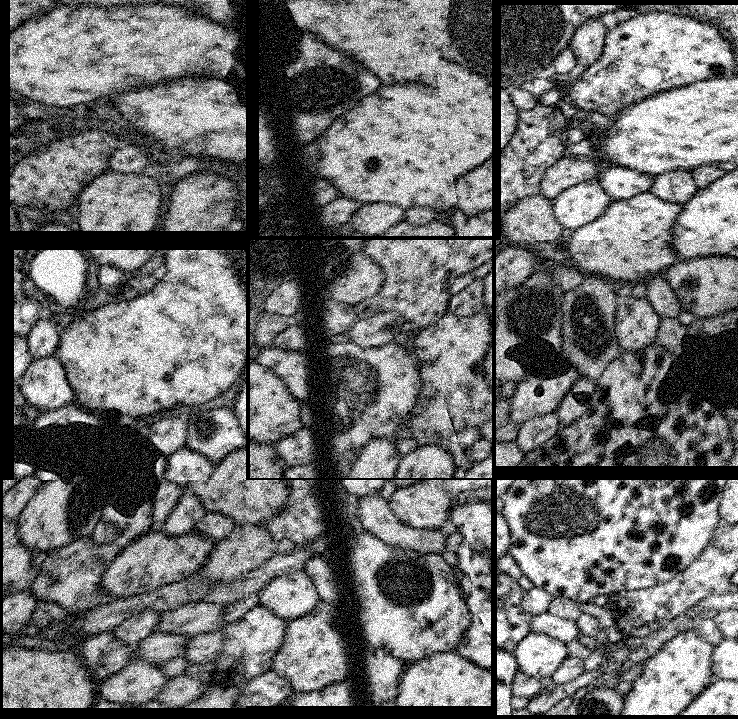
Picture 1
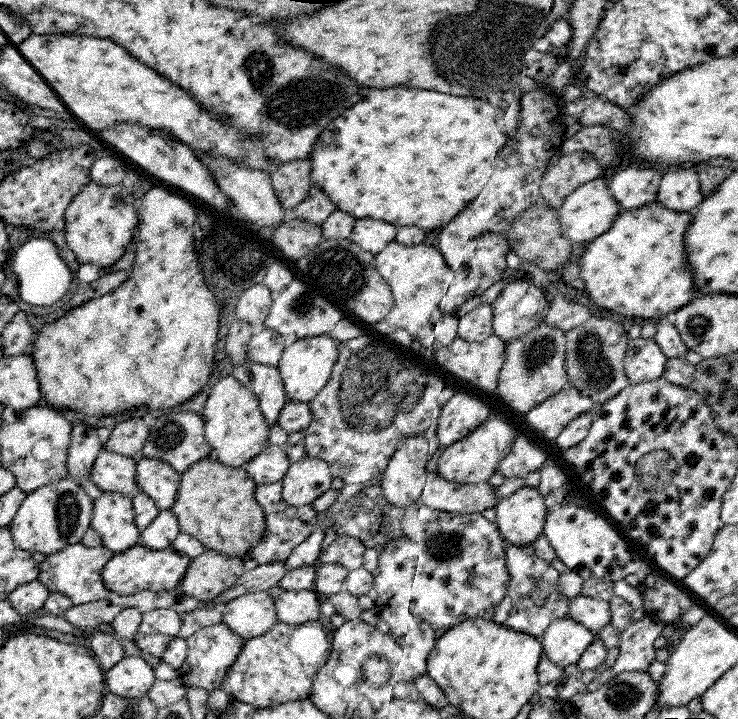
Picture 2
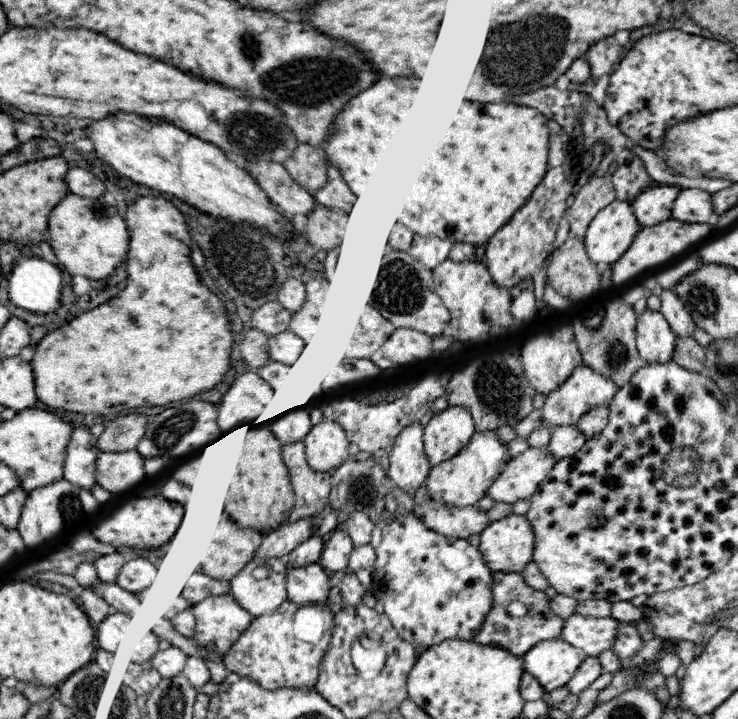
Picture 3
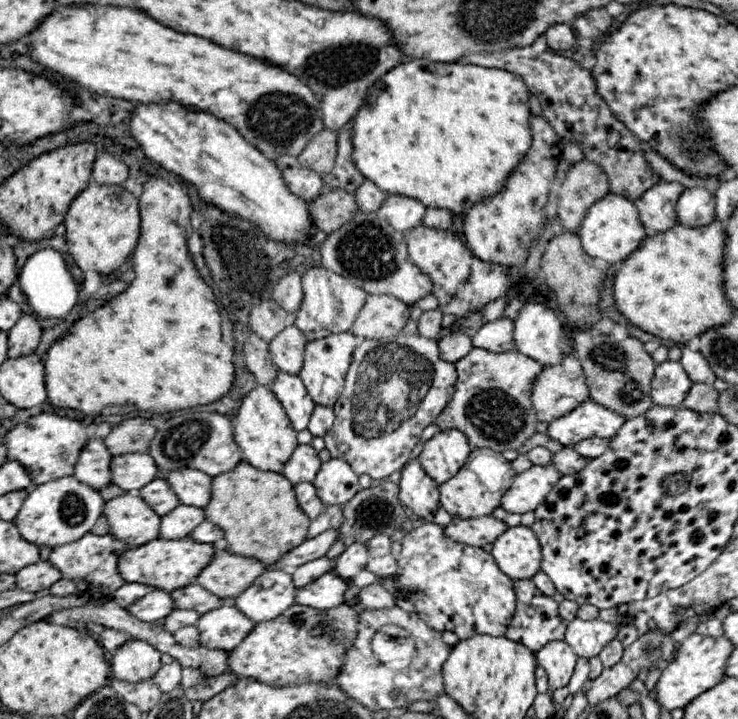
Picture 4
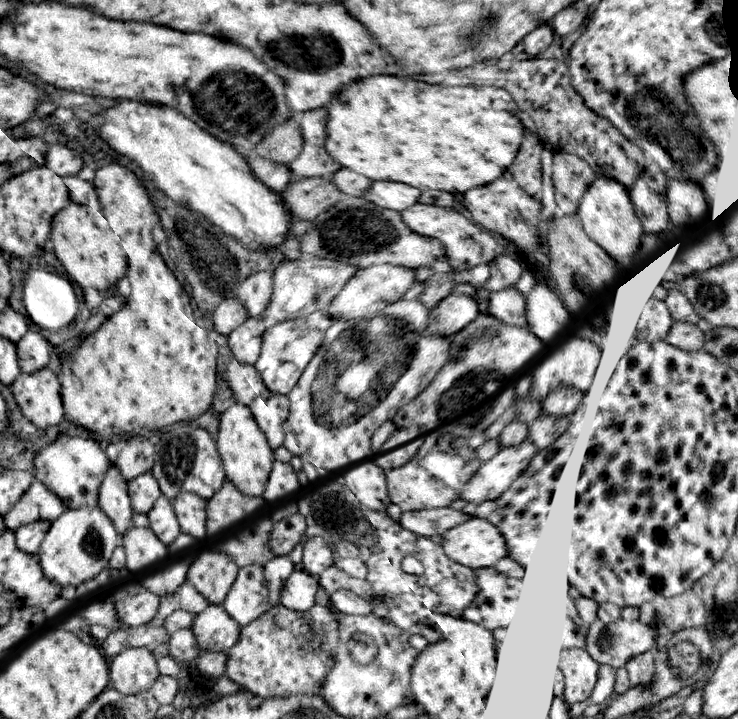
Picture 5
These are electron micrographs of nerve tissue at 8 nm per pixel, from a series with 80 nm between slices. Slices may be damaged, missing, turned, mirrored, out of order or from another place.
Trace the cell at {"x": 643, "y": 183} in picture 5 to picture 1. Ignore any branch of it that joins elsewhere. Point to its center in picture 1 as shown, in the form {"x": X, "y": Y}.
{"x": 622, "y": 183}

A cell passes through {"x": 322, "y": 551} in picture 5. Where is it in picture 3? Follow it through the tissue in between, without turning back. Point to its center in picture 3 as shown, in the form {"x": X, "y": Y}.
{"x": 336, "y": 549}

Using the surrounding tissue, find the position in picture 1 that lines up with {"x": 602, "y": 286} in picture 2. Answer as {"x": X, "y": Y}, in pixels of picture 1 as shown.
{"x": 598, "y": 248}

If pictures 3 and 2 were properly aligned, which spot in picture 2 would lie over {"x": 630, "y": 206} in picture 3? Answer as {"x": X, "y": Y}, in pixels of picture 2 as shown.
{"x": 620, "y": 186}

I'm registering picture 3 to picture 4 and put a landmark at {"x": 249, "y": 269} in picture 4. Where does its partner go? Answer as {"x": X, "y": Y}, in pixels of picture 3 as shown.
{"x": 258, "y": 281}

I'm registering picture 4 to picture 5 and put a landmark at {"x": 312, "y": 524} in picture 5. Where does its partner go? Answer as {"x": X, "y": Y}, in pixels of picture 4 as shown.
{"x": 354, "y": 529}

